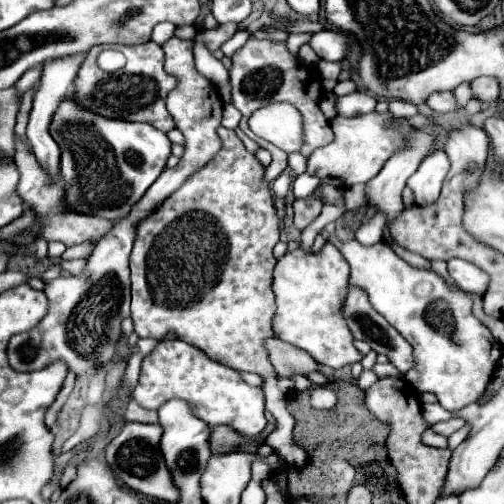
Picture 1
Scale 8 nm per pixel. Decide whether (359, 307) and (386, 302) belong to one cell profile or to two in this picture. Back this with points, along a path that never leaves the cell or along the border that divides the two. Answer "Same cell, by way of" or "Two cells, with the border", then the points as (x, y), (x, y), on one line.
Two cells, with the border (350, 285), (360, 288), (367, 293), (371, 306), (387, 322), (390, 322), (403, 338), (409, 341), (413, 350)

